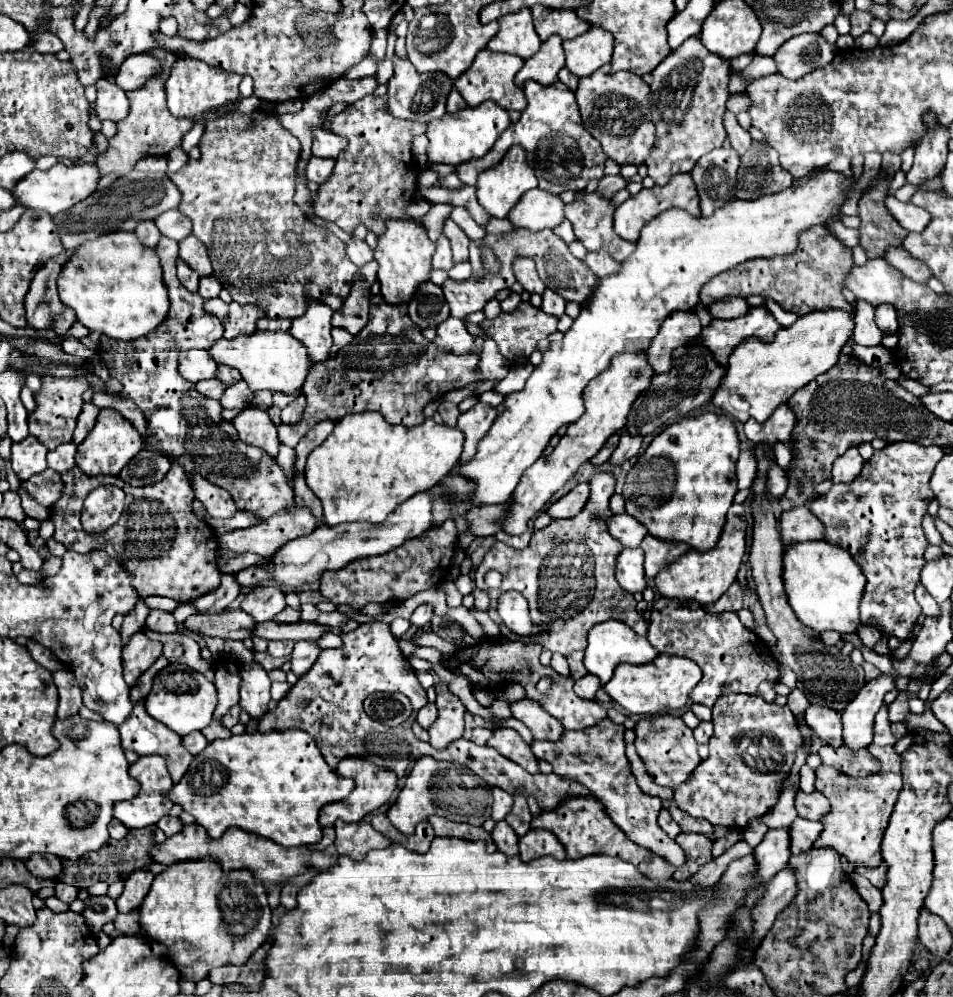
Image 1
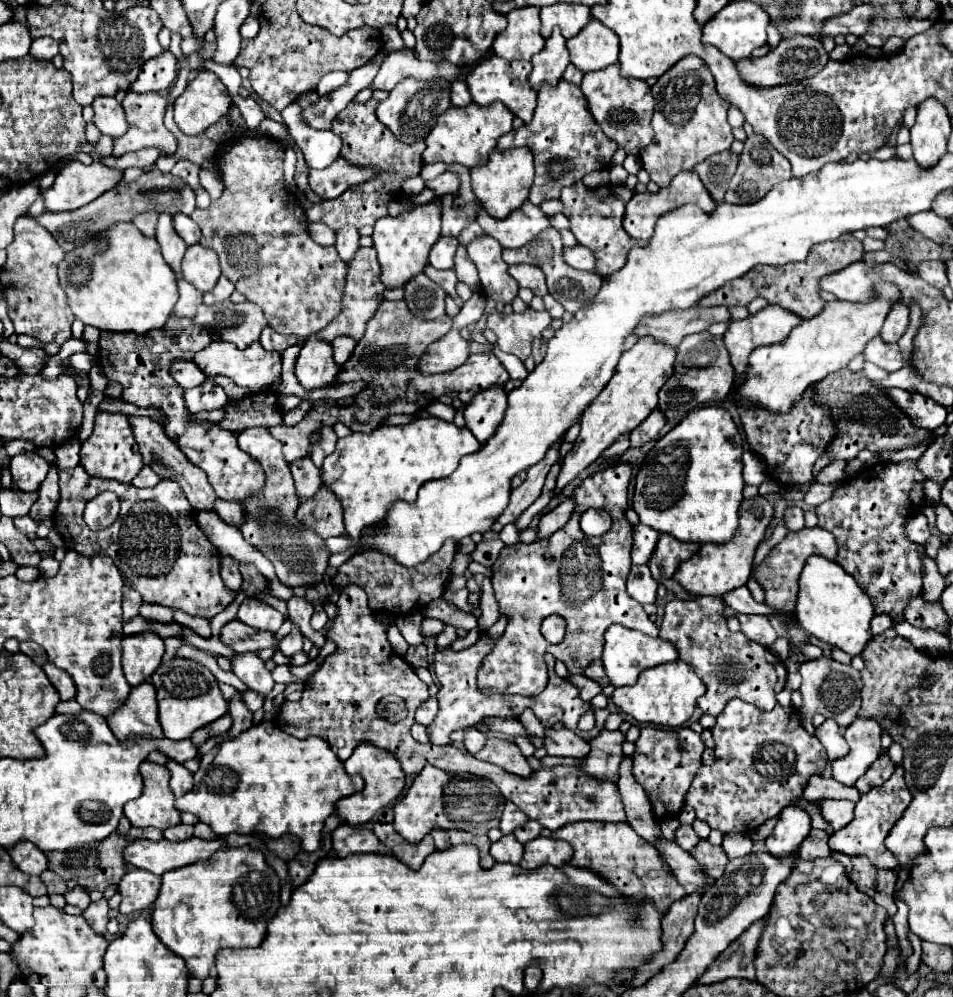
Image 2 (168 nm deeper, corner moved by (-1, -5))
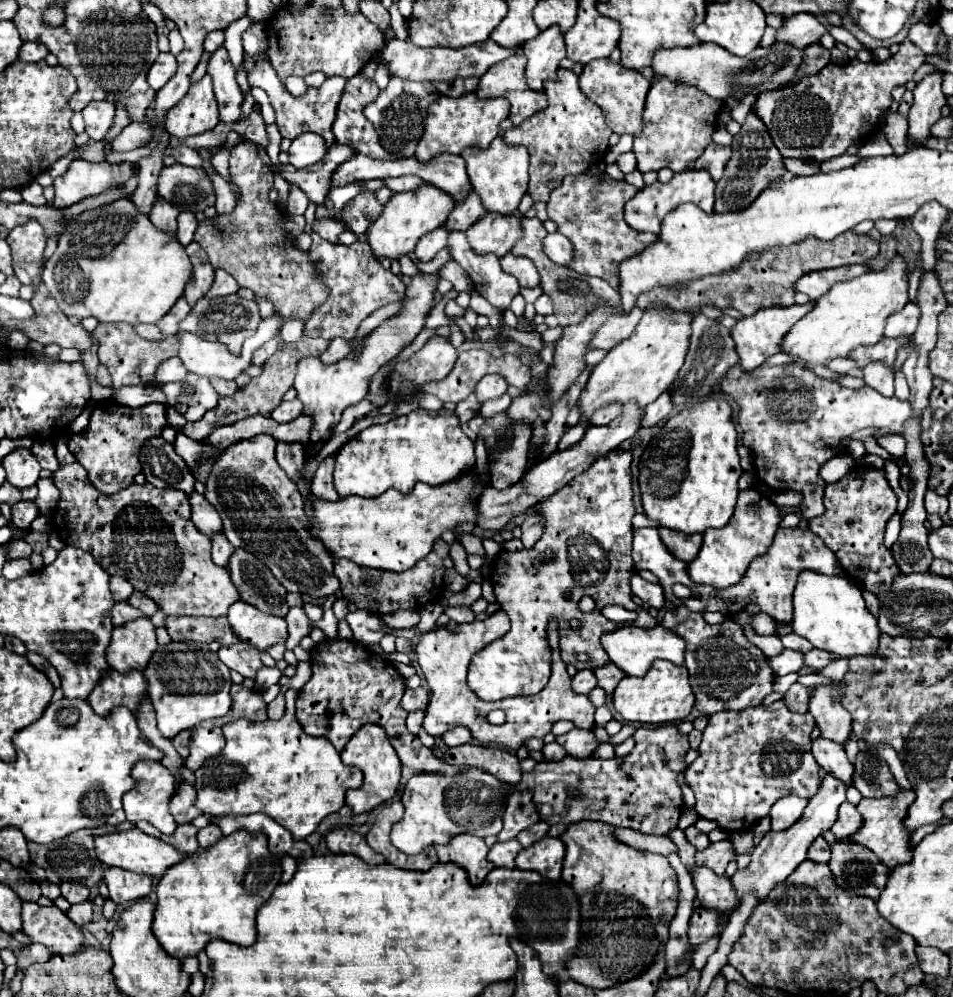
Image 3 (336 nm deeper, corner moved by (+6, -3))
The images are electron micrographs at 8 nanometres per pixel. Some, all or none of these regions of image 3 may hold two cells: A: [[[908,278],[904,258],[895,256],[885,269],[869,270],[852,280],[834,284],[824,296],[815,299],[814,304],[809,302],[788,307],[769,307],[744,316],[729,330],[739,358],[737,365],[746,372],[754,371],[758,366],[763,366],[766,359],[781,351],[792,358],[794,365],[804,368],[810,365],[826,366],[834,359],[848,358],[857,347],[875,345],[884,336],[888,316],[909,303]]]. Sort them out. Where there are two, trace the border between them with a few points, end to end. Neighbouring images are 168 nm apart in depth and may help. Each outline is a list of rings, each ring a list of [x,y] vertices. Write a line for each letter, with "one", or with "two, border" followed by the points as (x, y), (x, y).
A: two, border (813, 304), (785, 333), (780, 343), (780, 350)

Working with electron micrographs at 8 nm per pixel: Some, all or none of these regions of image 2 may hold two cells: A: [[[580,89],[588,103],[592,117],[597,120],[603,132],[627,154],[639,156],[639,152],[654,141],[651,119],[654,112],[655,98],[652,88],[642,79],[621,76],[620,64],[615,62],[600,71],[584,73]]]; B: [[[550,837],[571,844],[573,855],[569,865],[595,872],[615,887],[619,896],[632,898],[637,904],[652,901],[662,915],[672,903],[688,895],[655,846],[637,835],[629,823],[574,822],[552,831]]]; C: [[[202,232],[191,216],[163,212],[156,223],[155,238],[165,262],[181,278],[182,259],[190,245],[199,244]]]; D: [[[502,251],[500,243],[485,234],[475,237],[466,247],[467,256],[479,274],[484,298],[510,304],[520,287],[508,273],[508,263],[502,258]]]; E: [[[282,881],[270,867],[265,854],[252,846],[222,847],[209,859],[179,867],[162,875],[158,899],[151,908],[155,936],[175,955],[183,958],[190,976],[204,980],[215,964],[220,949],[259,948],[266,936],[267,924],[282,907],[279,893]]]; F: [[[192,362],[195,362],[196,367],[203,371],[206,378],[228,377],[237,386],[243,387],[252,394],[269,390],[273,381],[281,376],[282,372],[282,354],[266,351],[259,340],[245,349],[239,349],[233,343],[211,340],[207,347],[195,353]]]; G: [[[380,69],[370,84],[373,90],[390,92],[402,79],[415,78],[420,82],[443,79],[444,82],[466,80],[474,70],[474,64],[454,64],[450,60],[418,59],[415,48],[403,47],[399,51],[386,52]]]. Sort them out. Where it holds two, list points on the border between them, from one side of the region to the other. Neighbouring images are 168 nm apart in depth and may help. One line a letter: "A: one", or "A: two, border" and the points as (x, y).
A: one
B: one
C: two, border (174, 215), (172, 217), (174, 230), (187, 246)
D: one
E: one
F: one
G: one

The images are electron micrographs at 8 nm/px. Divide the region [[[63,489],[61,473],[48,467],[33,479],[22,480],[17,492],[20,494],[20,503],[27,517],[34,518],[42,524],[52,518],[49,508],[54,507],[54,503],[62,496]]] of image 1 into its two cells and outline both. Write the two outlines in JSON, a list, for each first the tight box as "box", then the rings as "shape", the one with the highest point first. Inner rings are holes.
[{"box":[20,467,64,508],"shape":[[[49,467],[41,474],[37,474],[33,479],[22,480],[20,488],[34,500],[46,508],[54,507],[62,496],[64,482],[61,473],[51,470]]]},{"box":[17,487,52,524],"shape":[[[19,487],[17,492],[20,494],[20,503],[22,504],[22,509],[25,511],[24,513],[27,517],[34,518],[40,524],[42,524],[45,520],[52,518],[49,508],[38,504],[34,498],[30,498],[30,496],[28,496],[22,488]]]}]

